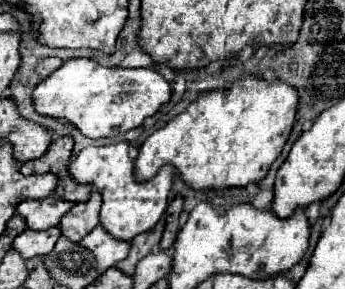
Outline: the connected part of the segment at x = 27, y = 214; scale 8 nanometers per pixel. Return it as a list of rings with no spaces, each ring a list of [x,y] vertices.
[[[48,196],[42,200],[22,200],[16,208],[16,214],[26,220],[30,230],[46,230],[60,224],[60,218],[72,208],[68,200]]]

